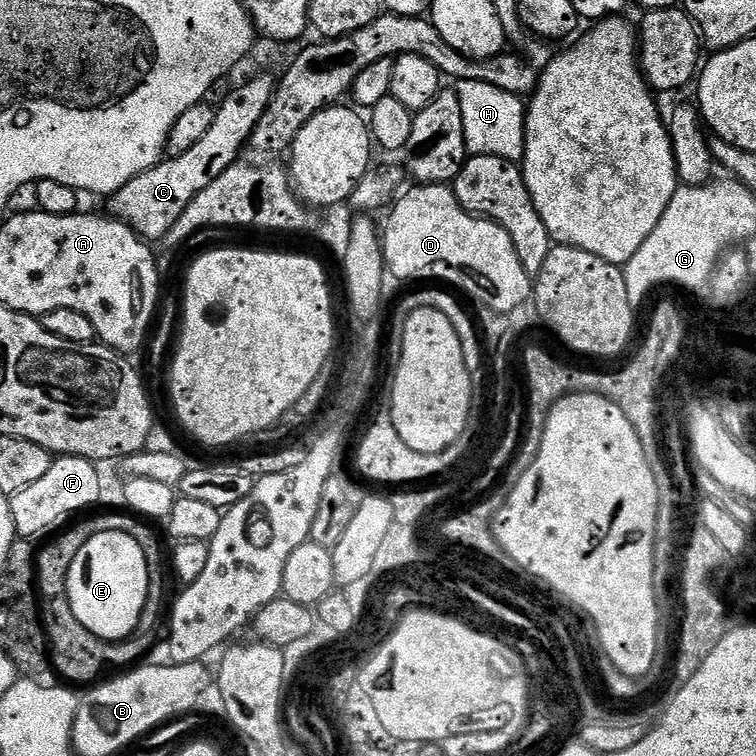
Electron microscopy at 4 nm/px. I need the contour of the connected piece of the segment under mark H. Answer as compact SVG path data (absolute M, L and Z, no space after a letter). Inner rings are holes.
M458 80L455 81L454 91L458 94L458 102L462 102L462 130L469 153L473 156L497 156L517 162L523 161L525 101L519 95L503 92L486 82Z

